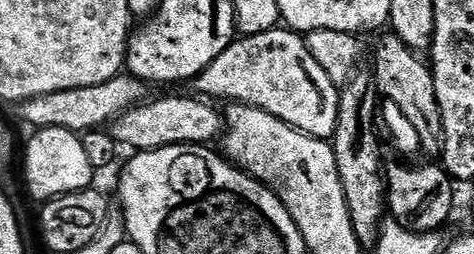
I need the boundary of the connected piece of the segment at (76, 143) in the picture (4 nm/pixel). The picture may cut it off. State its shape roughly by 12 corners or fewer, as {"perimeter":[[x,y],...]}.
{"perimeter":[[41,128],[21,156],[38,202],[92,187],[79,136]]}

